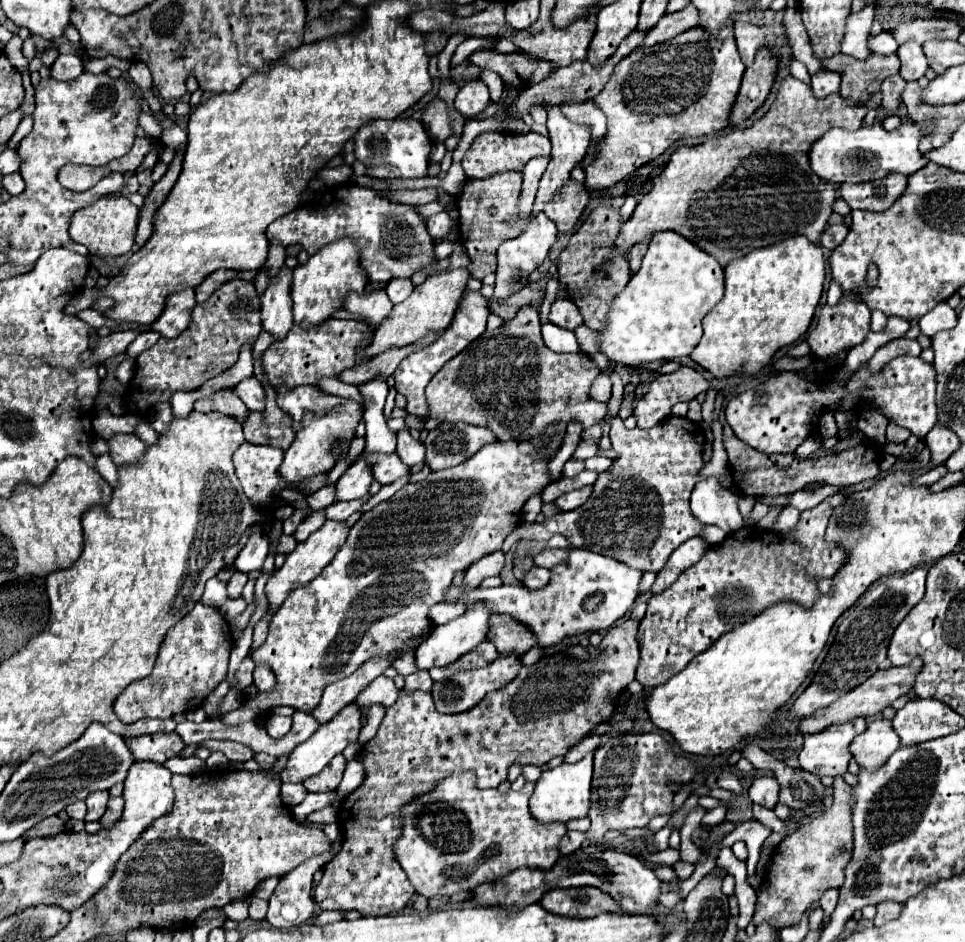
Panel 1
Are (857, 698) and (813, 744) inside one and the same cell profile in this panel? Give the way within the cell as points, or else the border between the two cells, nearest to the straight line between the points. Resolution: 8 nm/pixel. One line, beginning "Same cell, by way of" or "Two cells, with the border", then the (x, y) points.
Two cells, with the border (803, 734), (817, 733), (830, 725), (853, 721), (858, 717), (866, 718)

